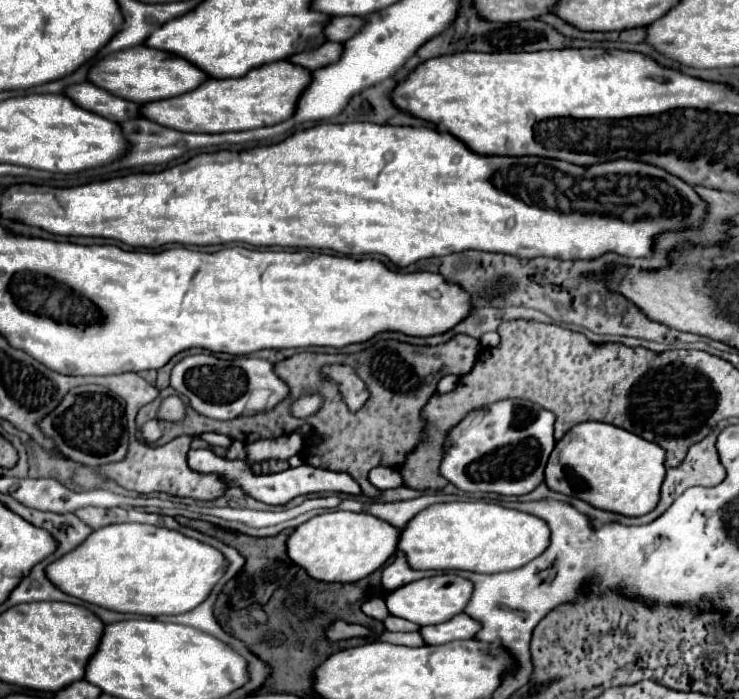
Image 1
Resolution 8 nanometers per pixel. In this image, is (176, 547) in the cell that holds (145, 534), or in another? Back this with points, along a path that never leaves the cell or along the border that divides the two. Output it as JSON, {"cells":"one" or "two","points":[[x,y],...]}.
{"cells":"one","points":[[144,535]]}

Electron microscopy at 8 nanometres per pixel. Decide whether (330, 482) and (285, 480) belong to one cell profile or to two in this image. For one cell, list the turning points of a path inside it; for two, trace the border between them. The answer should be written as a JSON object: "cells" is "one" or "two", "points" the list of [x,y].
{"cells":"one","points":[[302,479],[288,474]]}

